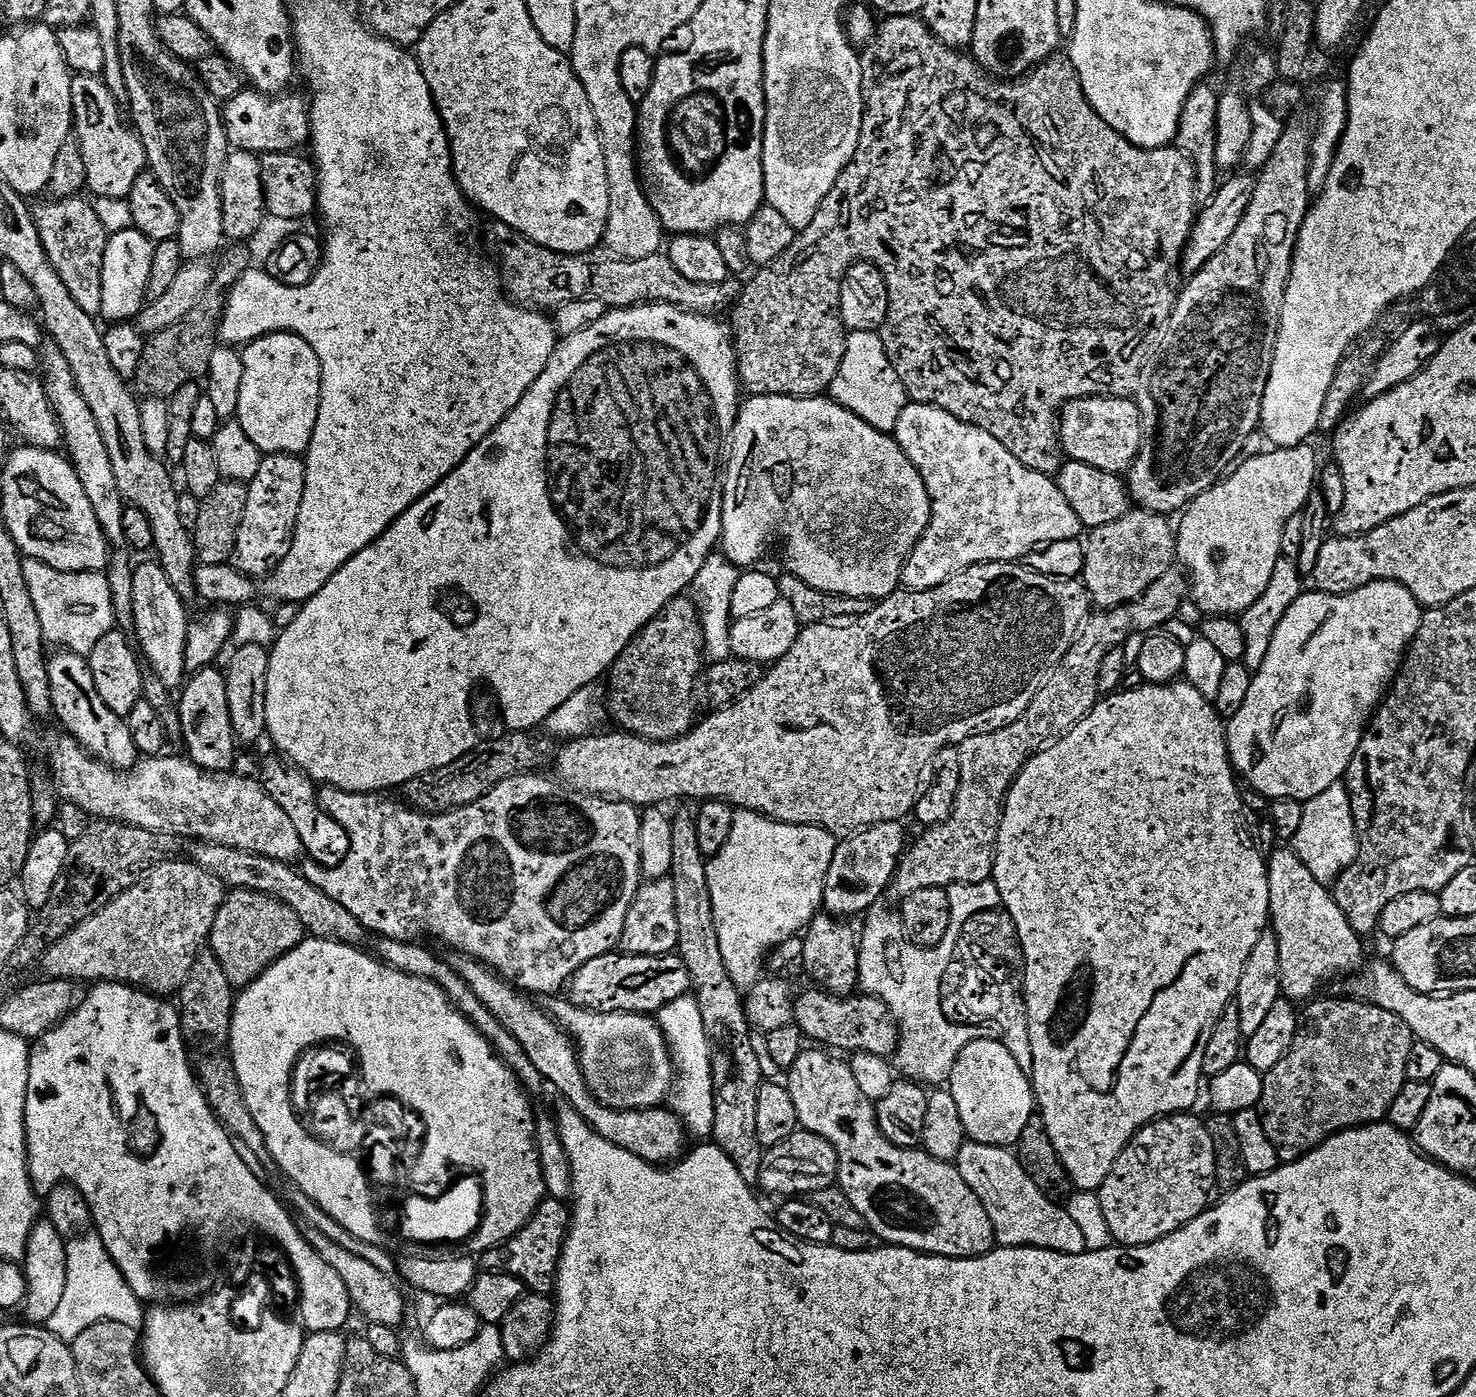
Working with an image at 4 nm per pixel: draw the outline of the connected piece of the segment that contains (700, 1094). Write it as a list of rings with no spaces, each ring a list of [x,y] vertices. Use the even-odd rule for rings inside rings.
[[[695,995],[679,996],[658,1014],[664,1040],[672,1051],[676,1063],[676,1085],[672,1088],[671,1111],[682,1121],[685,1129],[700,1138],[711,1137],[714,1122],[714,1098],[712,1092],[712,1047],[708,1044],[706,1030],[702,1026],[702,1014]]]

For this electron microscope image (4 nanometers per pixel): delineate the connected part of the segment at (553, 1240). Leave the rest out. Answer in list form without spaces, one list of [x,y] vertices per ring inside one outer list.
[[[546,1198],[536,1212],[508,1239],[506,1251],[508,1251],[508,1264],[506,1270],[514,1278],[524,1283],[529,1293],[537,1296],[551,1297],[556,1291],[556,1271],[560,1265],[560,1255],[564,1249],[564,1240],[568,1236],[570,1227],[570,1208],[563,1200]]]

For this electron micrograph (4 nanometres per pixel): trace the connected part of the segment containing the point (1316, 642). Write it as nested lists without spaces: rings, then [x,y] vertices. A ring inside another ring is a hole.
[[[1379,580],[1370,586],[1362,586],[1345,596],[1331,596],[1325,592],[1315,590],[1305,591],[1286,610],[1282,622],[1278,622],[1278,630],[1274,630],[1274,638],[1270,642],[1270,650],[1266,650],[1266,658],[1262,666],[1255,669],[1250,694],[1246,694],[1246,702],[1242,702],[1242,710],[1230,717],[1226,724],[1228,733],[1228,757],[1232,759],[1232,767],[1241,777],[1248,779],[1248,784],[1256,792],[1268,796],[1269,801],[1278,798],[1294,798],[1305,802],[1314,799],[1322,790],[1330,790],[1332,784],[1341,783],[1348,775],[1348,767],[1354,758],[1354,750],[1364,737],[1364,730],[1368,727],[1368,721],[1372,719],[1381,700],[1391,689],[1392,681],[1408,655],[1408,647],[1412,645],[1412,639],[1420,625],[1422,605],[1410,594],[1406,586],[1402,586],[1393,580]]]

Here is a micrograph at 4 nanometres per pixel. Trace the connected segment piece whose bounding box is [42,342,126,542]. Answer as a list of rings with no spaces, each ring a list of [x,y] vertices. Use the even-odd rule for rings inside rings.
[[[48,342],[43,345],[42,372],[43,368],[44,388],[60,419],[60,429],[64,435],[63,447],[68,448],[67,459],[78,474],[78,482],[82,482],[82,490],[86,498],[90,498],[90,506],[109,541],[123,541],[122,514],[126,507],[124,495],[118,490],[118,481],[114,478],[114,466],[110,463],[110,456],[106,454],[106,444],[102,442],[101,431],[94,422],[94,414],[90,414],[86,400],[76,389],[74,376],[70,374],[70,366],[56,344]]]

